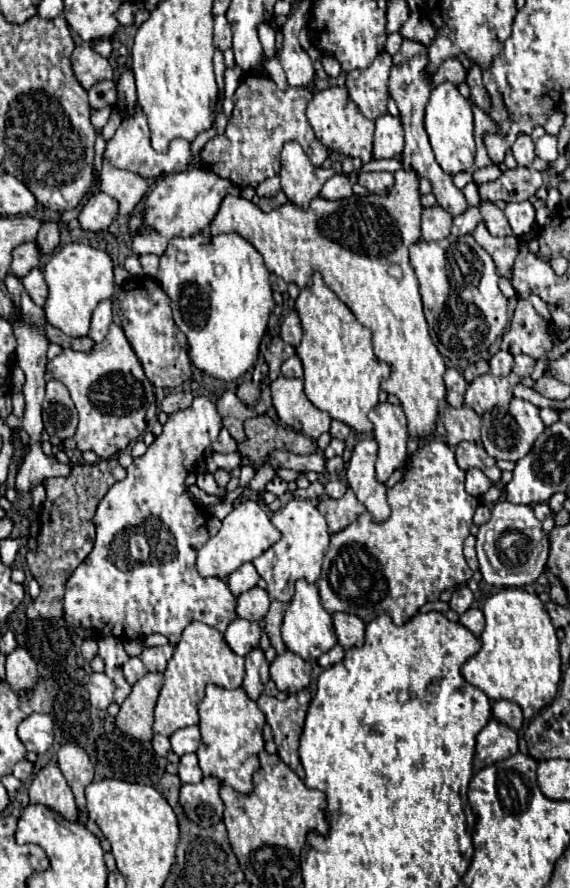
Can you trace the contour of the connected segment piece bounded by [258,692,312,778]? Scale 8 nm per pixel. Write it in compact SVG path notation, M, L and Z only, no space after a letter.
M310 692L290 694L284 700L270 698L266 694L258 698L258 708L264 712L272 728L272 736L278 746L278 756L300 778L304 778L304 768L300 766L300 758L298 758L298 740L302 734L310 698L312 698Z

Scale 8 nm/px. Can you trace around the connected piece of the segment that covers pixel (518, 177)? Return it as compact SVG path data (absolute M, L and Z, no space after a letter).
M514 168L502 172L502 176L494 182L480 184L480 196L482 200L488 198L490 202L504 200L504 202L522 202L536 194L536 190L542 186L542 176L538 172L532 172L530 168Z

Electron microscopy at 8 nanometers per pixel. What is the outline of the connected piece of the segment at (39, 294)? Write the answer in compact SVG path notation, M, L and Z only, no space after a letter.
M32 268L24 278L22 278L22 284L26 288L26 292L30 294L30 298L42 306L46 302L46 296L48 296L48 286L44 282L44 276L40 272L40 268Z

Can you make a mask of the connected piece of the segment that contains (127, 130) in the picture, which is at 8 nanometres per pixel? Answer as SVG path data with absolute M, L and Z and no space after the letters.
M136 104L136 112L128 118L122 118L122 124L118 126L118 130L114 132L114 136L106 142L106 150L104 150L104 158L114 166L114 168L124 168L130 170L142 178L160 178L164 174L172 174L172 172L180 172L180 170L188 170L188 164L192 160L192 150L190 150L190 142L182 140L182 138L174 138L168 144L166 152L156 152L150 146L150 128L146 122L146 116L142 112L142 108Z

